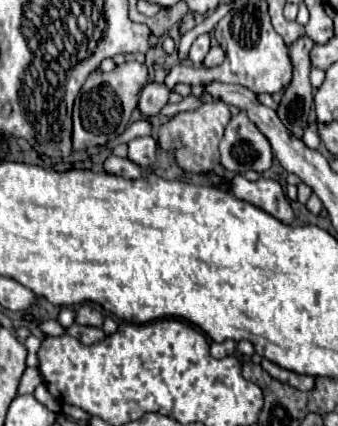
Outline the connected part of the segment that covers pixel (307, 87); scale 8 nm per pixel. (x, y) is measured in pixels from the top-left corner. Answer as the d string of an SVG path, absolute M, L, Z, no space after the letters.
M301 36L295 40L295 44L289 46L289 56L293 62L293 80L283 92L283 100L279 106L279 118L281 122L297 136L303 136L303 130L307 128L307 118L313 106L313 88L309 82L311 62L309 62L309 50L313 48L313 40L309 36Z

